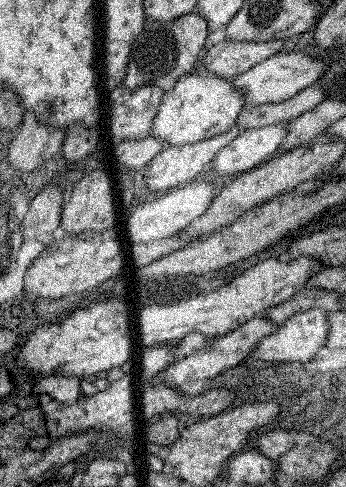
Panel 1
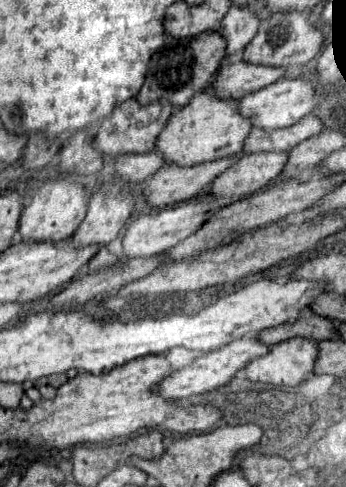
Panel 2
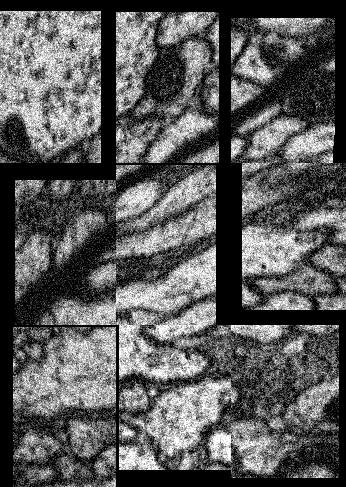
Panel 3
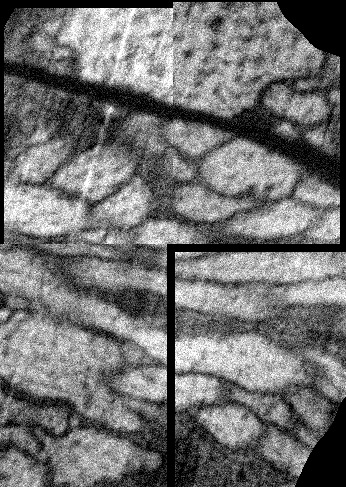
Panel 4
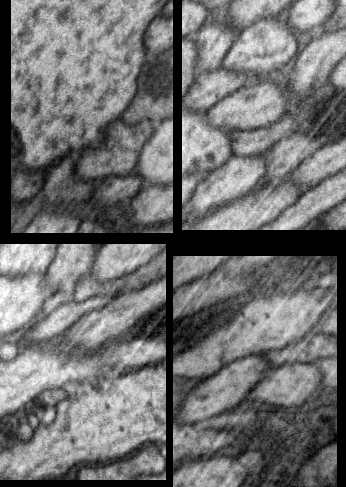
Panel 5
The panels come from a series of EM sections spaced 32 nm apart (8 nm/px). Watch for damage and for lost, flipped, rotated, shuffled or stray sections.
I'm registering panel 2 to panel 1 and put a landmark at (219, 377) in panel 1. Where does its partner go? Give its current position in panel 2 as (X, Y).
(203, 395)

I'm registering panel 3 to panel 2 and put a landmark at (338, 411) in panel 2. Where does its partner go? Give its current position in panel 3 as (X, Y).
(315, 372)

